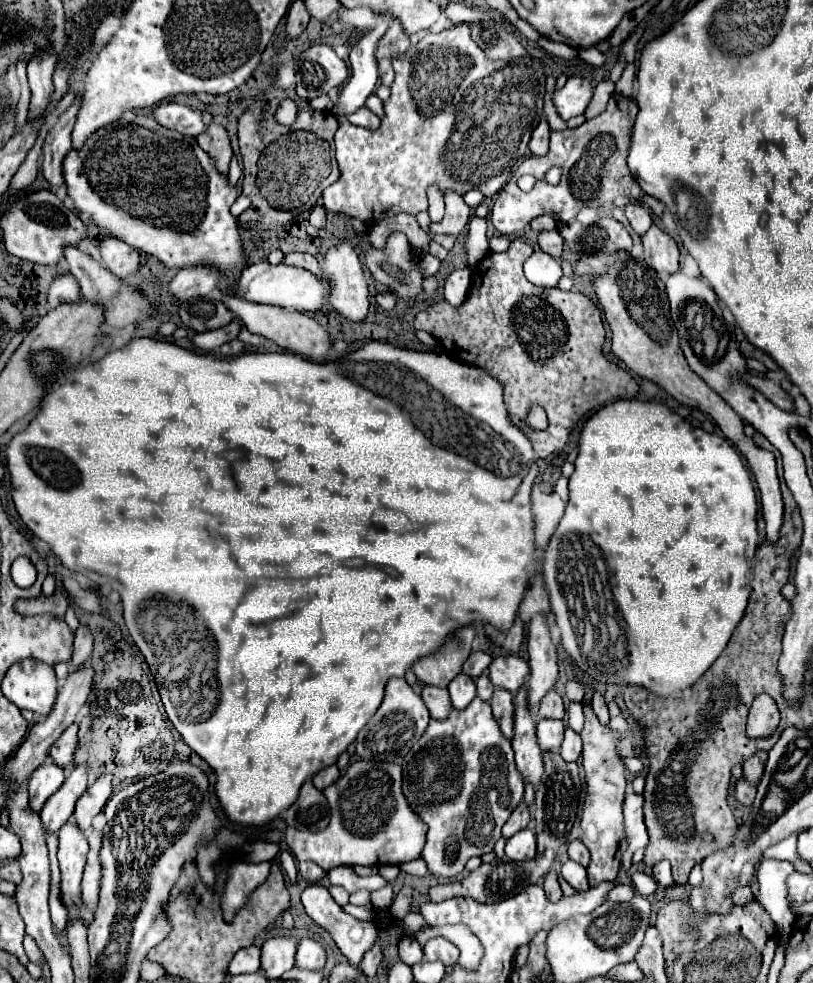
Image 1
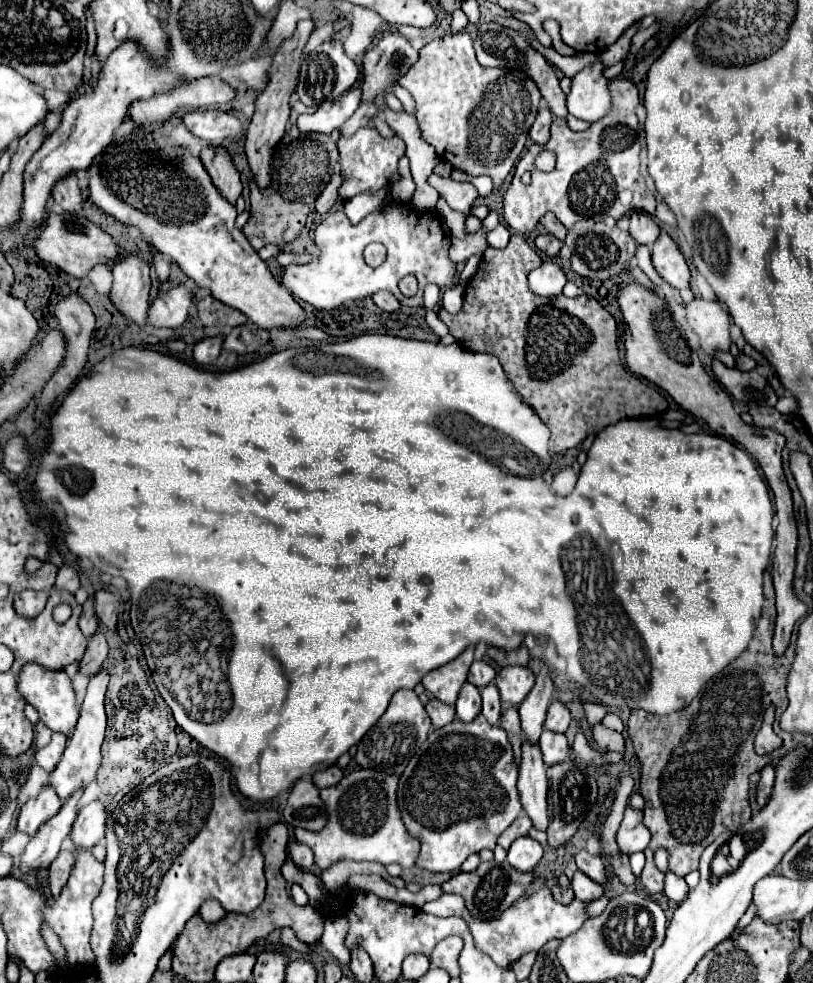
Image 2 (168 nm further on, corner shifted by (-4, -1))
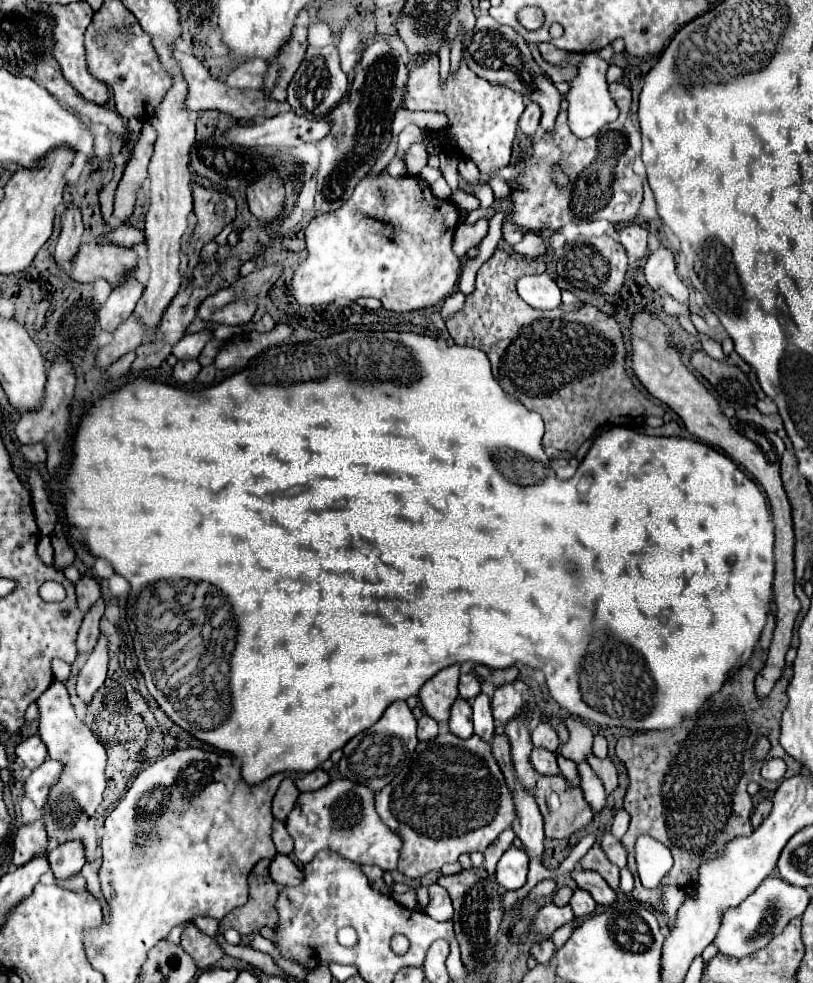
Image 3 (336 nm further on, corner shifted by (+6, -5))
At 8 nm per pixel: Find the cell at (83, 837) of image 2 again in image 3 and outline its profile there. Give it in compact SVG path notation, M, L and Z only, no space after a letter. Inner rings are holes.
M65 842L49 852L49 866L55 878L67 880L81 872L85 864L85 850L81 842Z

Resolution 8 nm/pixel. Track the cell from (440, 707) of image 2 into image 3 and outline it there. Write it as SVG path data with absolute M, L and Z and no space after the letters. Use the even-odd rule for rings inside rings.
M425 714L417 726L417 738L419 740L433 740L435 736L437 736L437 722Z

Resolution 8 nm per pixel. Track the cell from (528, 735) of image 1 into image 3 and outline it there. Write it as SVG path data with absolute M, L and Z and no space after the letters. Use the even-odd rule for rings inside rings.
M517 788L515 792L515 806L517 818L513 822L513 830L517 838L523 842L523 850L527 852L529 860L539 858L543 860L543 816L533 800L533 794L527 790Z

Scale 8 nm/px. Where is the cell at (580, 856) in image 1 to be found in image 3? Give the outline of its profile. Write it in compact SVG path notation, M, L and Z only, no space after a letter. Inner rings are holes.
M573 870L571 872L573 880L577 882L577 886L581 890L587 890L593 900L601 906L611 906L615 902L615 892L609 888L609 884L597 874L597 872L591 872L591 870Z

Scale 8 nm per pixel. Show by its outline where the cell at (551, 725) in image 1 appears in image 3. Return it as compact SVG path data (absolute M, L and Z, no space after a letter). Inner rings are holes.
M533 748L533 752L531 752L531 764L537 770L537 774L541 774L541 776L559 774L559 766L557 766L555 754L549 754L549 750Z

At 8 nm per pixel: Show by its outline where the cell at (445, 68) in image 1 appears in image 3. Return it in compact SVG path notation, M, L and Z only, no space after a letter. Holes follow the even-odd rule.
M429 56L425 64L413 66L413 70L409 72L403 104L409 110L443 112L449 118L449 128L447 132L439 132L437 136L445 140L455 140L457 150L461 150L463 156L469 156L483 174L505 168L509 164L517 120L525 110L523 94L485 82L475 72L471 72L467 64L461 64L457 74L451 74L445 86L439 86L437 56Z

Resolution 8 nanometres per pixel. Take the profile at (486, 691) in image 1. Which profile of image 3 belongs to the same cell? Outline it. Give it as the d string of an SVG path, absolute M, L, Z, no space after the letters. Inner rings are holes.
M479 694L471 700L473 706L473 722L475 722L475 734L483 742L491 742L493 738L493 716L491 716L491 700L485 694Z

